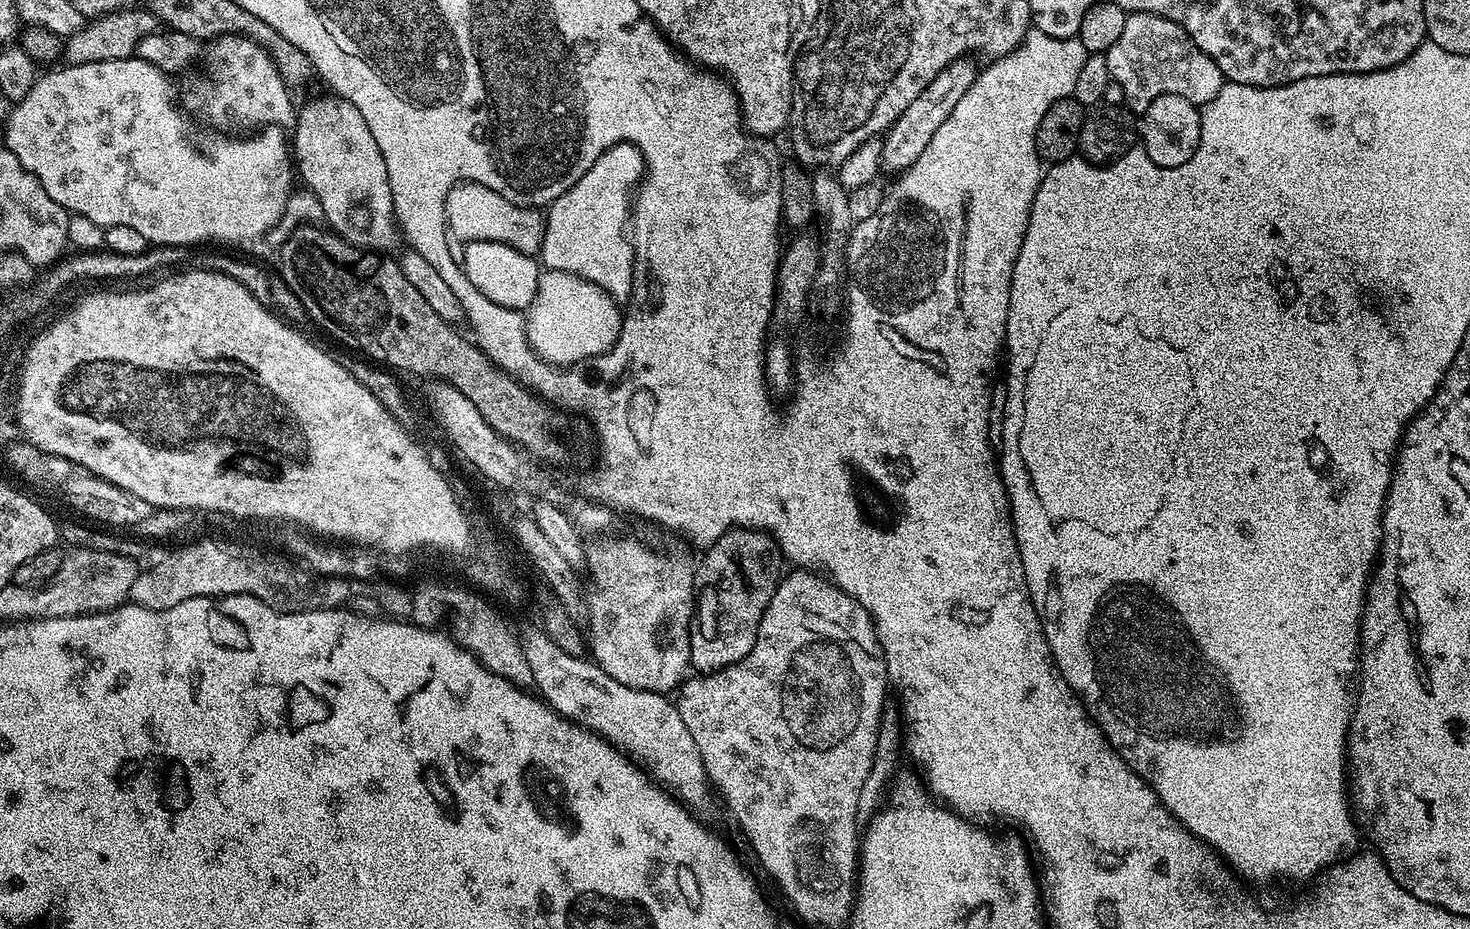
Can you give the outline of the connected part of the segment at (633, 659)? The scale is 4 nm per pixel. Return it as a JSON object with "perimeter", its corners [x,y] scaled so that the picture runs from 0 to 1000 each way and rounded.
{"perimeter":[[[411,581],[401,589],[399,612],[403,619],[403,634],[399,637],[399,692],[402,709],[412,721],[418,734],[431,743],[450,745],[462,742],[469,723],[469,687],[472,675],[472,620],[469,607],[463,598],[451,598],[444,590],[427,581]]]}

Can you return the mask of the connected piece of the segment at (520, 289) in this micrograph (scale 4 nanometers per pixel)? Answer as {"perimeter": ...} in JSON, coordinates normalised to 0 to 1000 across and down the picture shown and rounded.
{"perimeter":[[[333,258],[318,263],[314,287],[320,304],[336,325],[338,332],[353,336],[359,335],[362,327],[369,292],[365,279],[360,272],[354,271],[346,263]]]}

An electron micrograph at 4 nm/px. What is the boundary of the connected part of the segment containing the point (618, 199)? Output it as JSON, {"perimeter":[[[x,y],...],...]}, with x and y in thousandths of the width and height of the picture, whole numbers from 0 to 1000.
{"perimeter":[[[429,154],[418,155],[411,163],[404,179],[389,198],[388,205],[373,221],[371,234],[369,260],[367,278],[369,285],[375,292],[390,294],[410,311],[420,324],[425,324],[430,315],[432,297],[432,270],[426,253],[430,225],[430,210],[436,197],[439,182],[438,167]]]}

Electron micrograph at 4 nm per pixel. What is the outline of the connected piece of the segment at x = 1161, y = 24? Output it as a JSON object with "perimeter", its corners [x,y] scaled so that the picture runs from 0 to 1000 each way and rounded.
{"perimeter":[[[782,13],[768,15],[766,19],[766,28],[763,28],[763,37],[761,40],[761,45],[755,50],[752,59],[756,86],[761,88],[761,93],[763,93],[767,115],[768,117],[770,115],[773,123],[779,121],[780,115],[790,102],[801,102],[814,114],[823,112],[827,107],[829,97],[831,97],[834,89],[834,83],[829,75],[827,68],[820,58],[818,58],[818,54],[811,48],[811,43],[801,26]]]}

